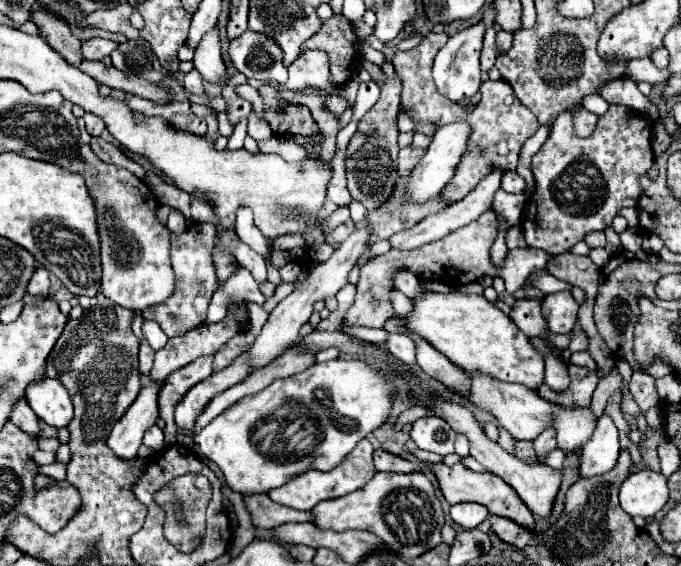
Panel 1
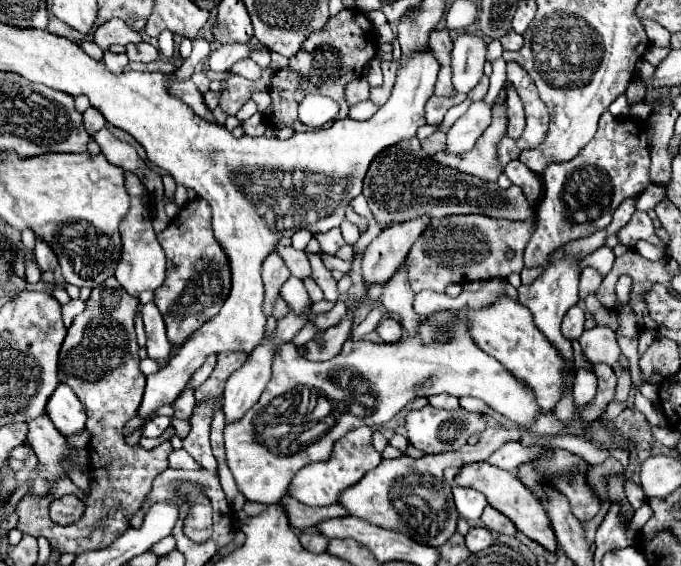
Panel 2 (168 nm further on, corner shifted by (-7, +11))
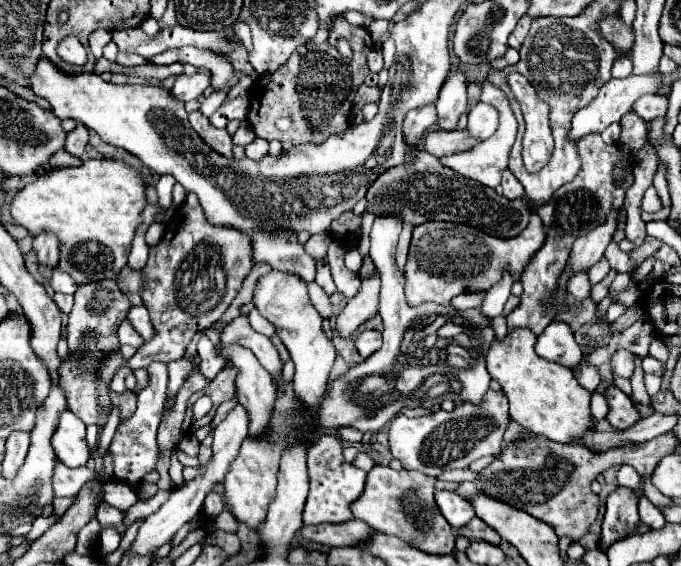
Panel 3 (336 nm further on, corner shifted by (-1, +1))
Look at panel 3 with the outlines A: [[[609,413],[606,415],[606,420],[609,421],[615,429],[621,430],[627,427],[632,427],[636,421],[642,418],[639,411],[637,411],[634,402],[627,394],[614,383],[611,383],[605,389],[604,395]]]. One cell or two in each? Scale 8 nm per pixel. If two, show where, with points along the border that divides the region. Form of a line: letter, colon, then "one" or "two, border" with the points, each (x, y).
A: one

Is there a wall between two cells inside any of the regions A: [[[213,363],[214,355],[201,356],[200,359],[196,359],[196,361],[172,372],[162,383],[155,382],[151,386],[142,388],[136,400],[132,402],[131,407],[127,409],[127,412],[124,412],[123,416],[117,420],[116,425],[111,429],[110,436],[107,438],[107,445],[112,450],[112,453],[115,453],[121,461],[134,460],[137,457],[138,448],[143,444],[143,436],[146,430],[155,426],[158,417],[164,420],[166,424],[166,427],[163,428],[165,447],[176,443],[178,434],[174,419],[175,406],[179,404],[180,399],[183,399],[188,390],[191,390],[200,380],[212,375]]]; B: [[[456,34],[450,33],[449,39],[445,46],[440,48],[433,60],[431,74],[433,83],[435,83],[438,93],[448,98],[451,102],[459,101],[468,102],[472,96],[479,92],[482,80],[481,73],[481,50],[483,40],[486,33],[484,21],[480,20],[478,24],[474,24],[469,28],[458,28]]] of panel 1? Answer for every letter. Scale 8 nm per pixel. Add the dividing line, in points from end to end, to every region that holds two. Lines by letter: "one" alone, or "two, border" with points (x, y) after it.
A: two, border (161, 383), (156, 396), (159, 416)
B: one

